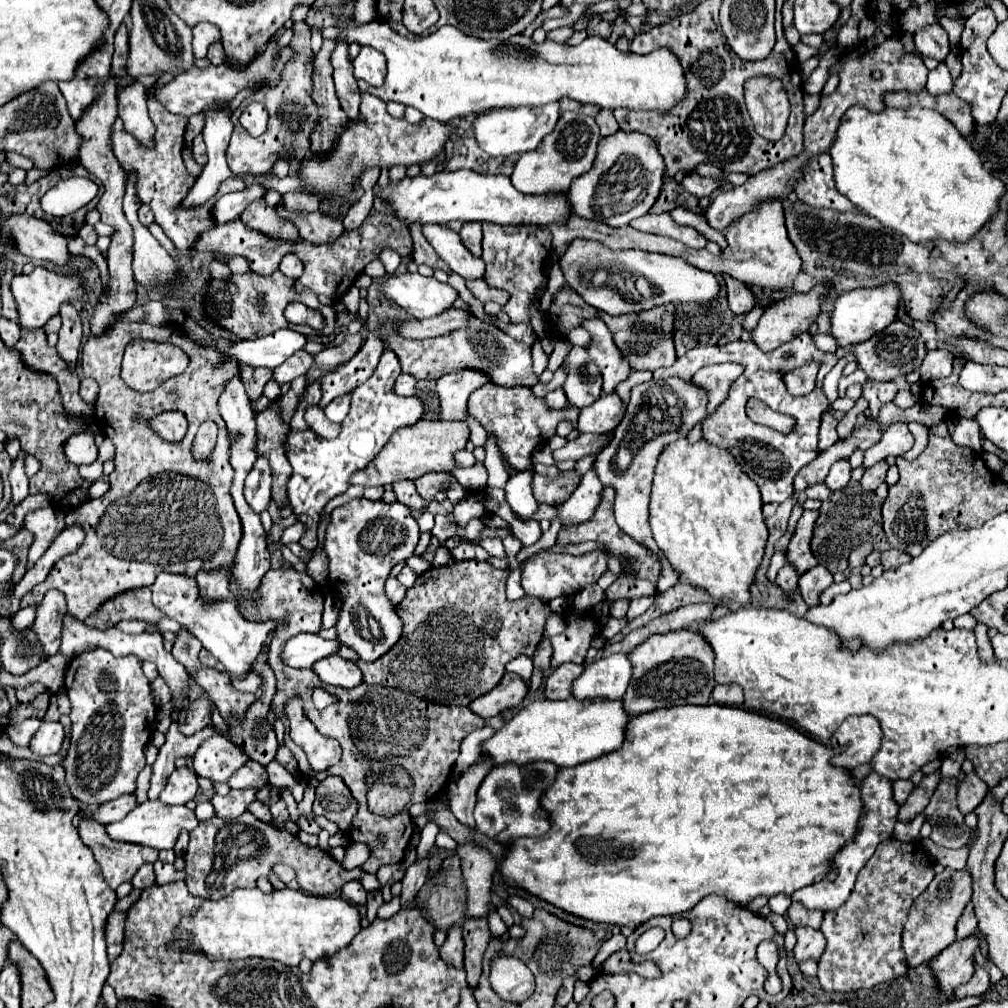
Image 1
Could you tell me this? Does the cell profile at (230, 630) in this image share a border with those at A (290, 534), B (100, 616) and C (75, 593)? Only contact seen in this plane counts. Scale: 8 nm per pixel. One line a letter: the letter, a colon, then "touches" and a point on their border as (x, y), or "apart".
A: apart
B: touches (154, 604)
C: touches (170, 572)

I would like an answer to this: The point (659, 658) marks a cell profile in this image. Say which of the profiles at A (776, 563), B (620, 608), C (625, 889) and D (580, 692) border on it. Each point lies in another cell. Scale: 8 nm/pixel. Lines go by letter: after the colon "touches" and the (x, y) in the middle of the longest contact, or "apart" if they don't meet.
A: apart
B: apart
C: touches (668, 707)
D: touches (630, 675)

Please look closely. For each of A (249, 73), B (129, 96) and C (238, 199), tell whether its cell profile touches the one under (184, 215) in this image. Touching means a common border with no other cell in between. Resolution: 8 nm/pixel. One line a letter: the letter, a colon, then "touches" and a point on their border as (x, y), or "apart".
A: touches (166, 108)
B: touches (154, 133)
C: touches (210, 213)

